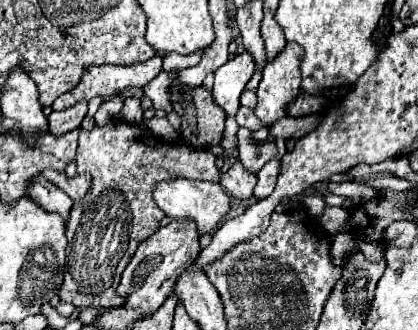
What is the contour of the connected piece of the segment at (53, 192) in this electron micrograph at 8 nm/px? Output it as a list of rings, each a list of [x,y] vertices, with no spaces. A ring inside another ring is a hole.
[[[38,176],[36,180],[32,180],[32,184],[28,186],[28,196],[36,200],[46,212],[60,214],[64,220],[68,220],[74,204],[68,194],[60,192],[60,188],[50,184],[44,176]]]

